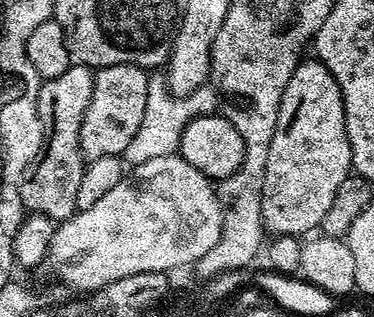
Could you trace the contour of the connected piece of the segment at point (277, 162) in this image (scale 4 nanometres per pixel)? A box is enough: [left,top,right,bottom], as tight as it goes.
[261,59,352,238]

